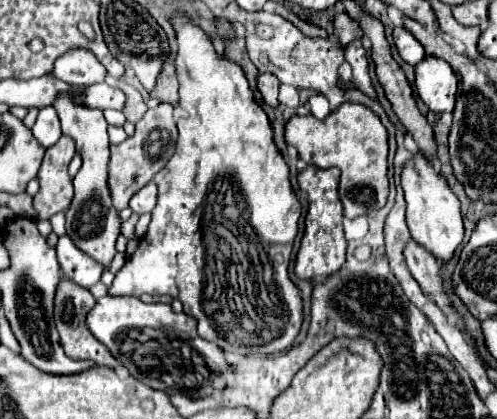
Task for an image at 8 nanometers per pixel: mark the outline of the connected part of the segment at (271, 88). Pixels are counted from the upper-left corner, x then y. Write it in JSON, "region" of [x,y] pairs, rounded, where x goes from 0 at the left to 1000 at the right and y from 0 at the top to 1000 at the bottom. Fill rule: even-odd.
{"region":[[[523,177],[519,181],[519,215],[523,215],[531,243],[547,258],[559,253],[559,205],[563,205],[563,196],[547,177]]]}

